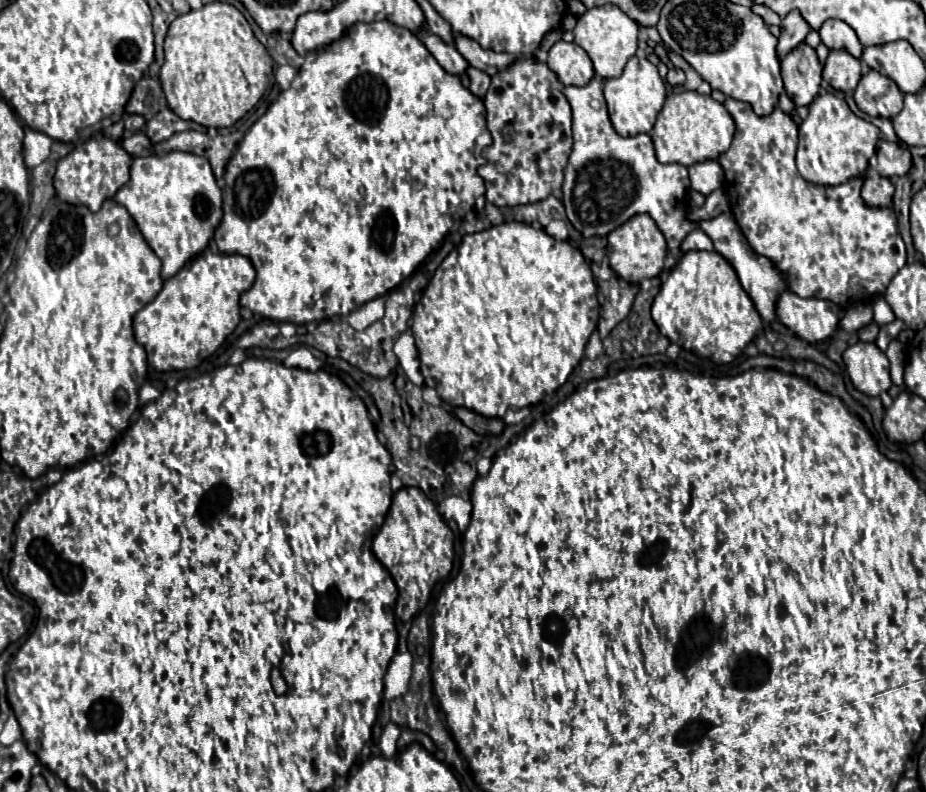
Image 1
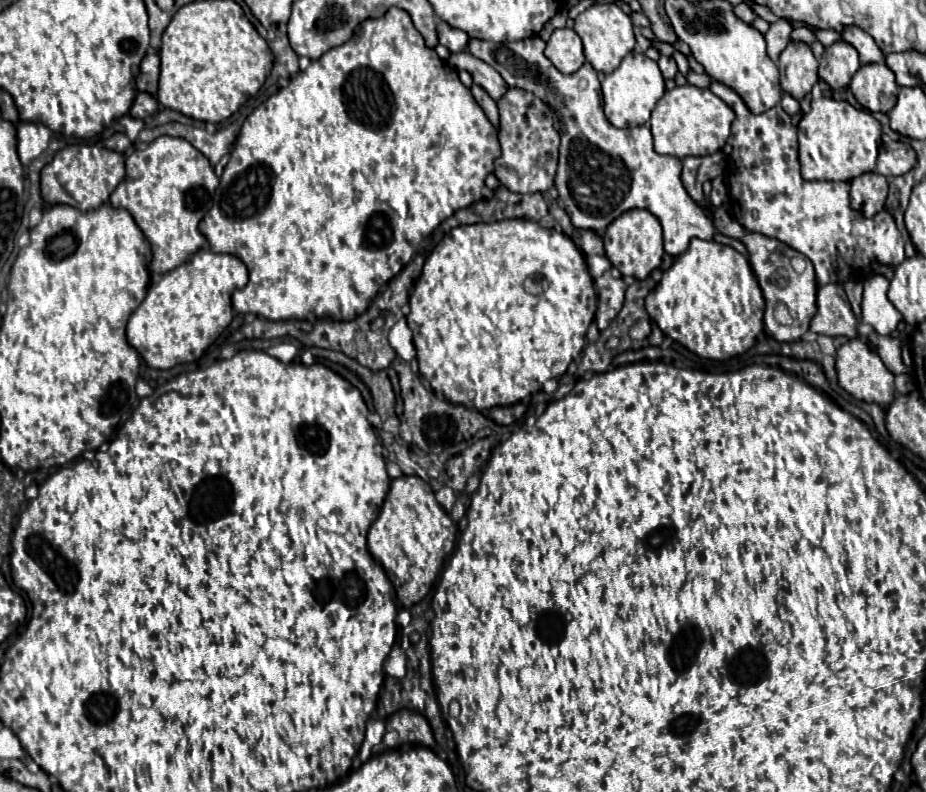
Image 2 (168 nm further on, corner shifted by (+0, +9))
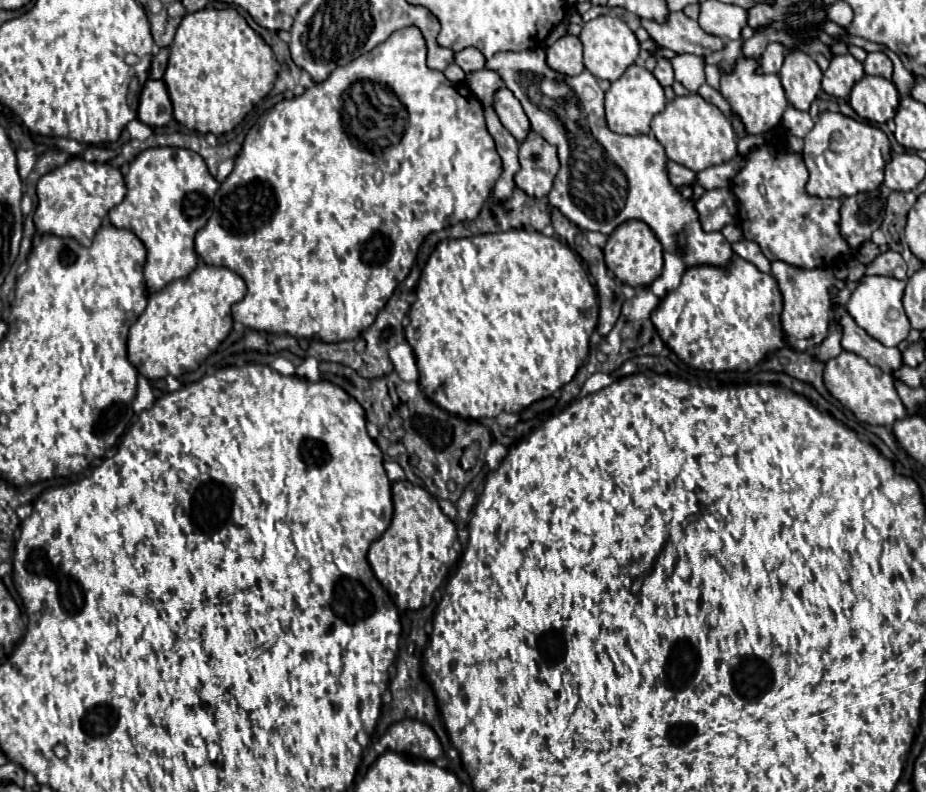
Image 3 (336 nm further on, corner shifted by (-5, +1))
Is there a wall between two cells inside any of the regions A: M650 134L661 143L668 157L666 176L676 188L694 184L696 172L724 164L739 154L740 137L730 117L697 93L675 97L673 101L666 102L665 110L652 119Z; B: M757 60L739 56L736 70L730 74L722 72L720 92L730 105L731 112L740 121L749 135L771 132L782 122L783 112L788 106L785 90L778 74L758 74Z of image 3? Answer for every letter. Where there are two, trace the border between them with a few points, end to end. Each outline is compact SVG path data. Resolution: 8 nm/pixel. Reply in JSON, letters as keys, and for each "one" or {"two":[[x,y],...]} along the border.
{"A":{"two":[[668,160],[674,160],[695,172]]},"B":"one"}

